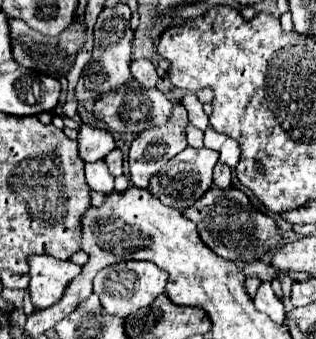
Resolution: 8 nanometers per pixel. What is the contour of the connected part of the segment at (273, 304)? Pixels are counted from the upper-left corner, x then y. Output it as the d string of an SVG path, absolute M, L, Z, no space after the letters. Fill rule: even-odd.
M262 281L256 295L254 295L254 305L258 311L262 313L268 313L268 317L276 323L284 323L284 315L286 315L286 309L280 301L280 297L276 297L270 281Z

